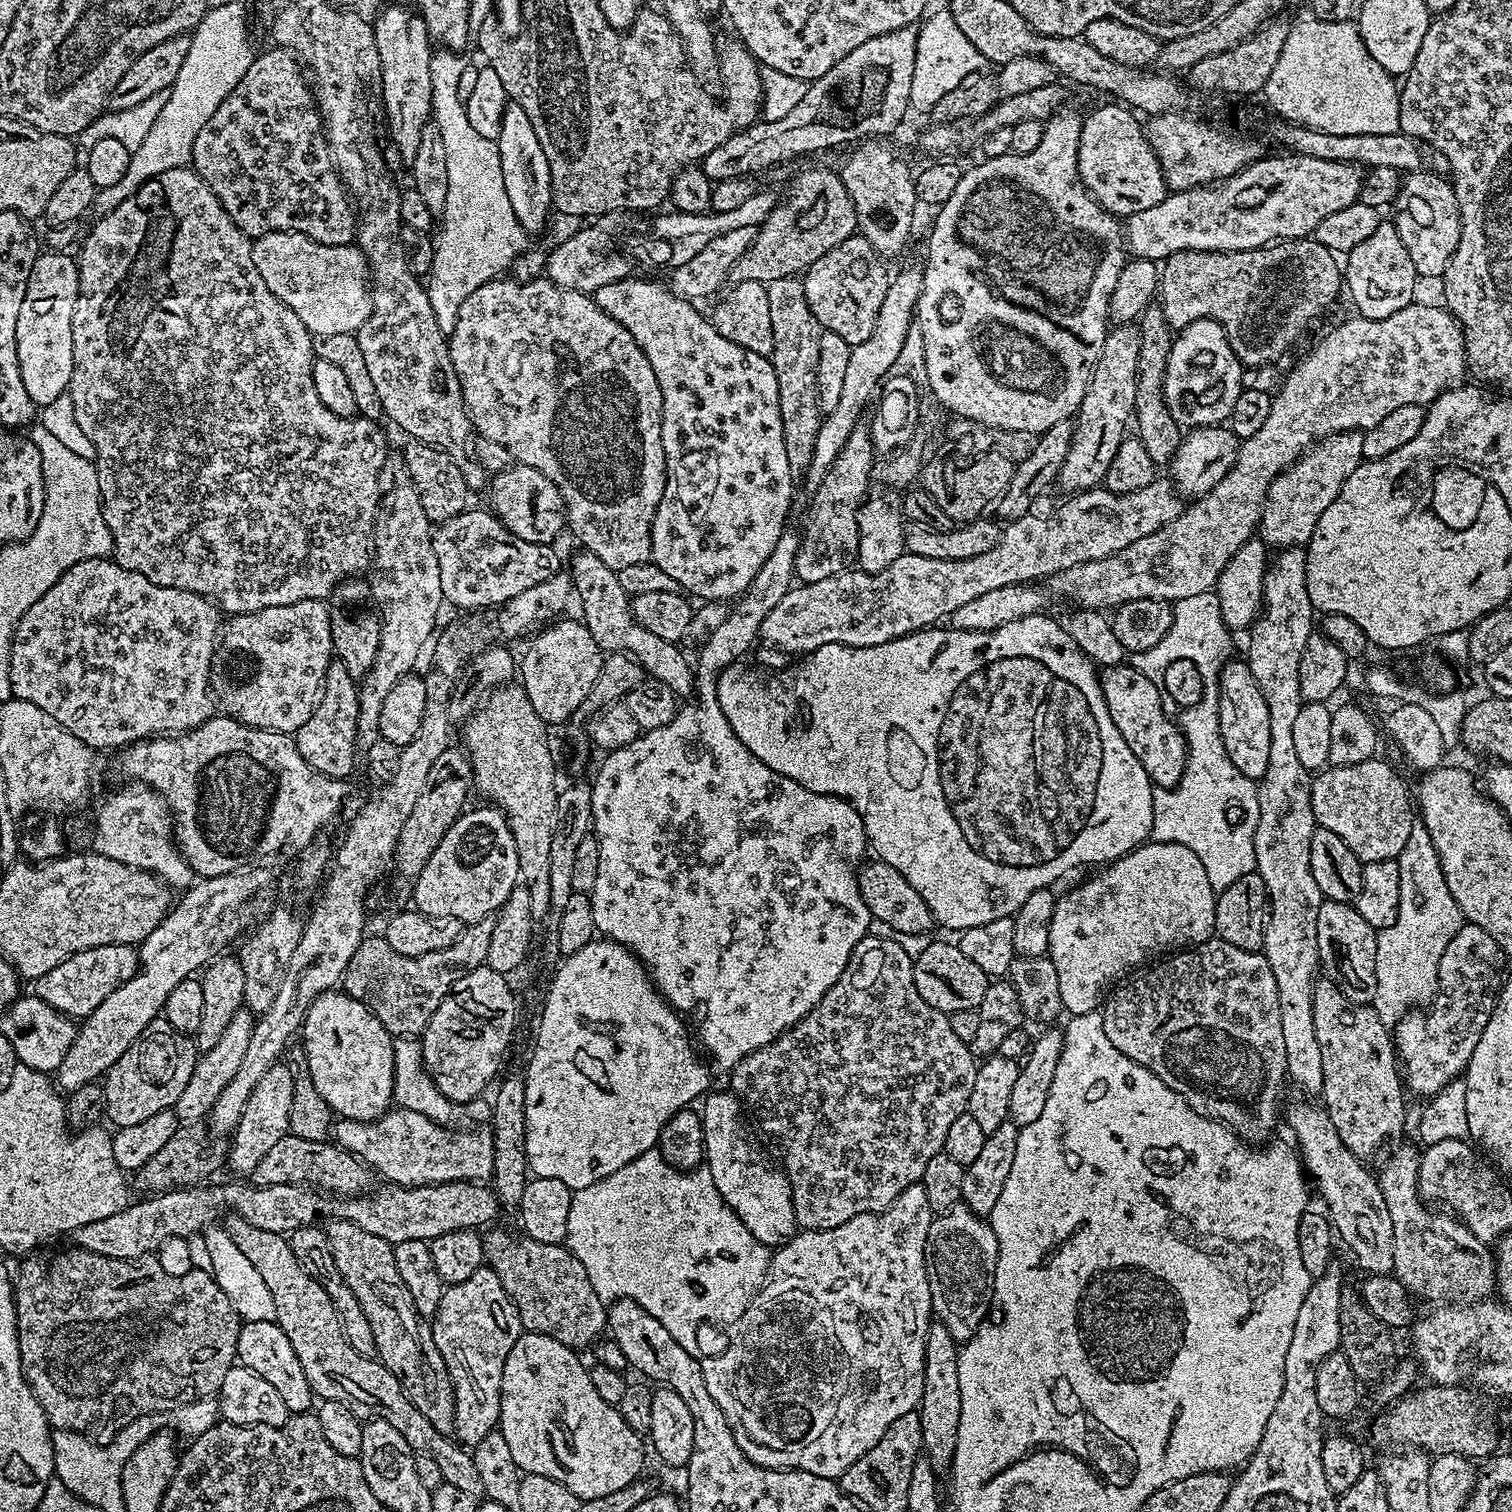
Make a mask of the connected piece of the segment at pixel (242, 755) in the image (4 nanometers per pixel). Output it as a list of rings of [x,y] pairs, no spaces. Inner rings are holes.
[[[227,714],[213,715],[211,720],[206,721],[202,726],[192,728],[189,732],[181,732],[167,736],[153,736],[151,740],[140,740],[137,744],[129,744],[127,748],[119,753],[120,768],[126,775],[132,776],[139,783],[147,784],[153,792],[160,793],[168,804],[168,809],[172,811],[172,823],[174,825],[174,835],[176,842],[180,846],[180,852],[188,860],[188,865],[192,867],[193,873],[197,877],[221,876],[237,871],[247,860],[256,860],[259,856],[272,856],[275,852],[280,852],[289,844],[296,850],[303,850],[312,844],[317,836],[325,831],[327,824],[340,812],[340,807],[344,804],[344,780],[335,780],[326,774],[316,772],[302,754],[298,754],[295,739],[291,735],[282,732],[267,732],[261,728],[251,728],[248,724],[241,724],[238,720],[233,720]]]

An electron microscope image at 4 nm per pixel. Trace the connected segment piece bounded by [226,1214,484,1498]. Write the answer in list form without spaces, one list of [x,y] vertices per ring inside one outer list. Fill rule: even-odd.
[[[229,1215],[227,1220],[228,1237],[238,1250],[242,1250],[242,1254],[246,1254],[250,1266],[262,1274],[262,1282],[266,1282],[266,1290],[270,1290],[270,1298],[274,1298],[275,1321],[286,1338],[290,1338],[290,1346],[294,1346],[294,1354],[298,1354],[298,1362],[302,1362],[302,1370],[306,1370],[306,1382],[310,1382],[313,1393],[321,1401],[333,1400],[356,1406],[364,1404],[365,1410],[372,1412],[368,1414],[375,1419],[390,1422],[390,1426],[406,1438],[413,1453],[427,1454],[437,1464],[438,1470],[442,1470],[445,1484],[458,1486],[466,1494],[483,1497],[482,1478],[478,1475],[478,1466],[474,1466],[471,1451],[461,1447],[452,1436],[443,1436],[434,1430],[434,1426],[426,1422],[426,1417],[408,1401],[400,1380],[394,1378],[379,1359],[354,1350],[354,1346],[346,1342],[340,1325],[340,1311],[320,1281],[305,1270],[302,1262],[298,1262],[291,1243],[281,1233],[250,1226],[250,1222],[238,1215]]]

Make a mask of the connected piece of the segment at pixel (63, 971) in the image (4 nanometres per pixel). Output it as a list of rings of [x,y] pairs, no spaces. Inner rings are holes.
[[[111,944],[82,950],[66,958],[62,966],[54,966],[50,974],[39,976],[34,982],[34,995],[62,1014],[83,1018],[102,1006],[102,1002],[106,1002],[106,998],[110,998],[110,994],[114,994],[118,986],[126,983],[139,967],[139,951],[131,944]]]

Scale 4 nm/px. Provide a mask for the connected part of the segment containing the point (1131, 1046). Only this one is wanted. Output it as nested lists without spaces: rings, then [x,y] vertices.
[[[1219,938],[1203,940],[1201,944],[1189,947],[1187,950],[1177,951],[1164,959],[1168,958],[1169,960],[1162,961],[1157,968],[1152,968],[1149,972],[1141,971],[1136,974],[1141,974],[1141,976],[1133,975],[1128,978],[1133,978],[1133,980],[1125,979],[1105,999],[1102,1011],[1106,1038],[1110,1038],[1110,1042],[1114,1042],[1114,1046],[1118,1046],[1118,1050],[1122,1050],[1122,1054],[1126,1054],[1126,1058],[1146,1066],[1146,1070],[1150,1070],[1158,1078],[1162,1078],[1162,1082],[1166,1082],[1166,1086],[1170,1086],[1170,1090],[1178,1093],[1195,1112],[1211,1120],[1216,1120],[1219,1124],[1228,1125],[1240,1137],[1241,1141],[1247,1142],[1249,1145],[1263,1145],[1269,1139],[1267,1136],[1275,1130],[1276,1119],[1279,1116],[1281,1119],[1280,1095],[1284,1092],[1284,1084],[1286,1085],[1288,1075],[1286,1041],[1282,1038],[1282,1006],[1278,1006],[1278,982],[1274,982],[1274,970],[1270,970],[1270,962],[1264,956],[1263,951],[1242,950],[1238,946],[1230,946],[1230,942]]]

